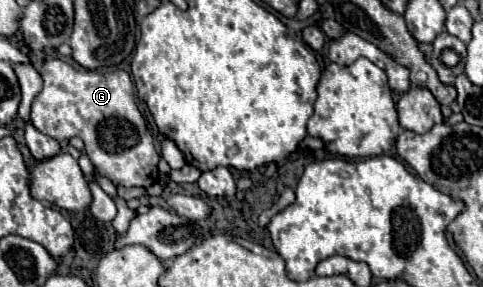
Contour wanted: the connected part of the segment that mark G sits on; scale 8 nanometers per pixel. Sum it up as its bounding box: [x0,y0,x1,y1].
[30,57,160,189]

